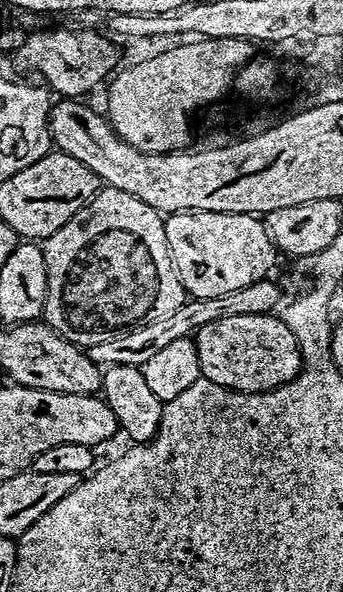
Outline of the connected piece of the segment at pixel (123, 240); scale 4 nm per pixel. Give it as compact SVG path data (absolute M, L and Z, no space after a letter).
M112 186L100 189L87 205L81 207L65 225L57 228L57 232L53 232L53 236L49 236L42 243L42 248L47 265L47 299L43 305L42 317L47 325L53 327L62 338L69 340L74 346L86 348L93 344L101 344L101 340L113 340L113 336L125 336L125 332L133 332L133 328L153 324L153 320L162 320L165 316L177 312L177 308L181 308L181 304L185 300L185 291L175 271L175 265L171 262L171 253L165 240L164 215L149 208L149 204L145 204L145 200L137 200L137 196L129 196L129 192L121 192Z

